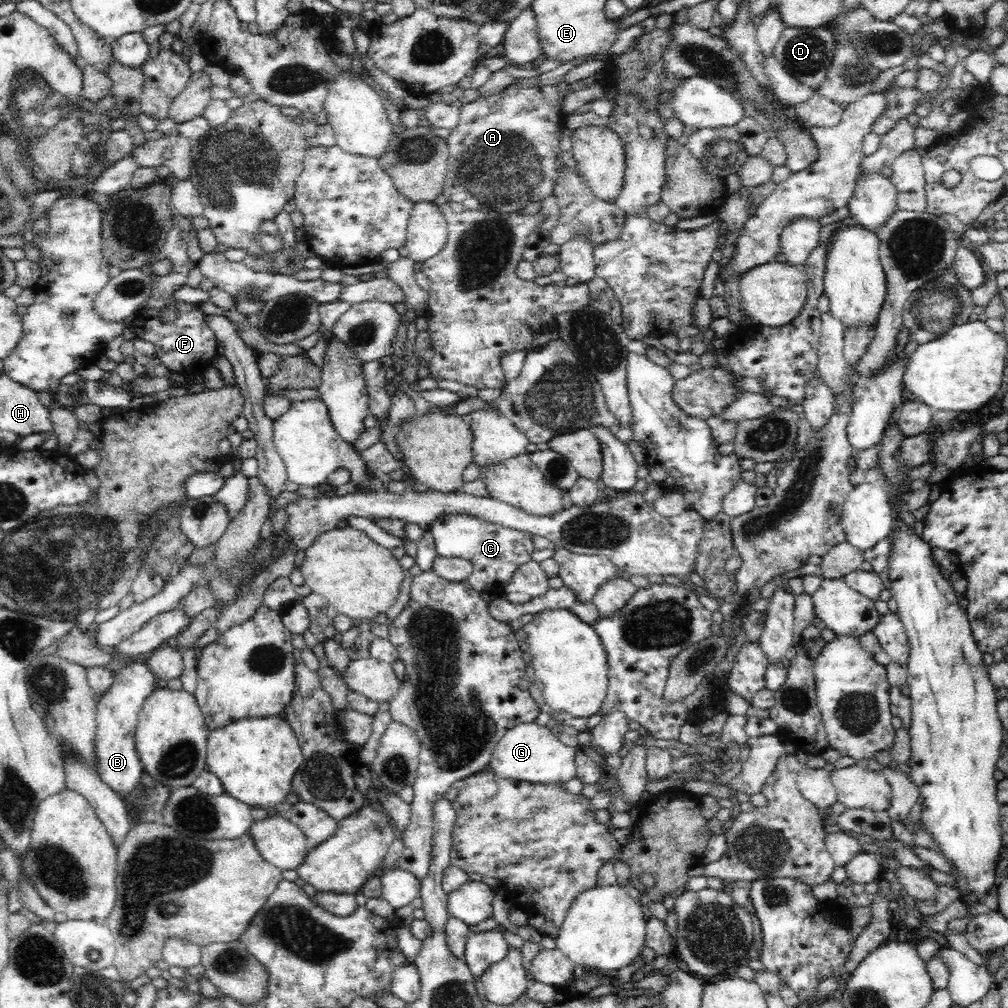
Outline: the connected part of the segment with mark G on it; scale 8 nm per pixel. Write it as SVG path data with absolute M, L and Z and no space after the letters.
M535 722L518 724L508 730L498 742L488 768L504 779L516 779L532 784L556 784L576 777L575 755L578 750L558 740L551 728Z

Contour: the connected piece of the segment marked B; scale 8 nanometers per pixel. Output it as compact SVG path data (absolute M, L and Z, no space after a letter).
M128 660L127 665L115 673L114 683L97 703L95 770L103 782L122 798L138 786L143 774L143 766L136 751L135 734L140 710L156 688L154 675L147 664Z

